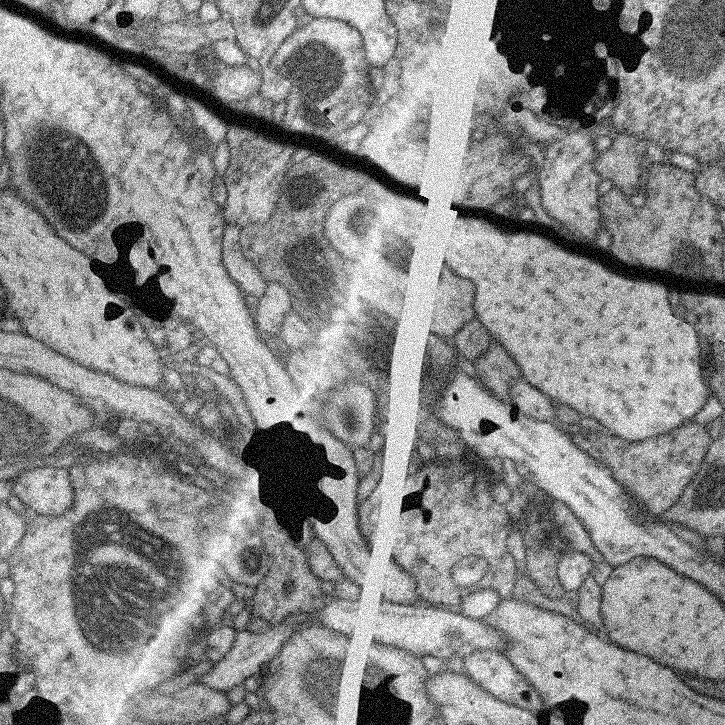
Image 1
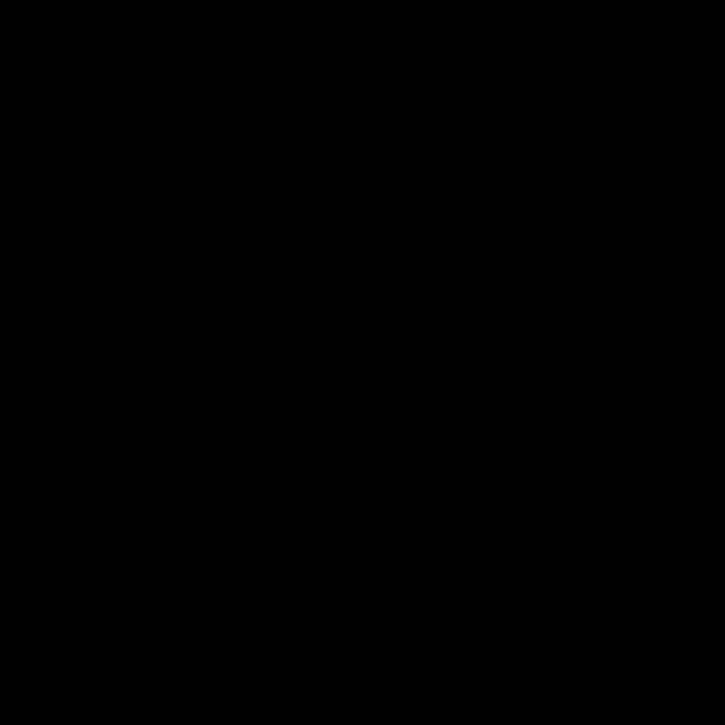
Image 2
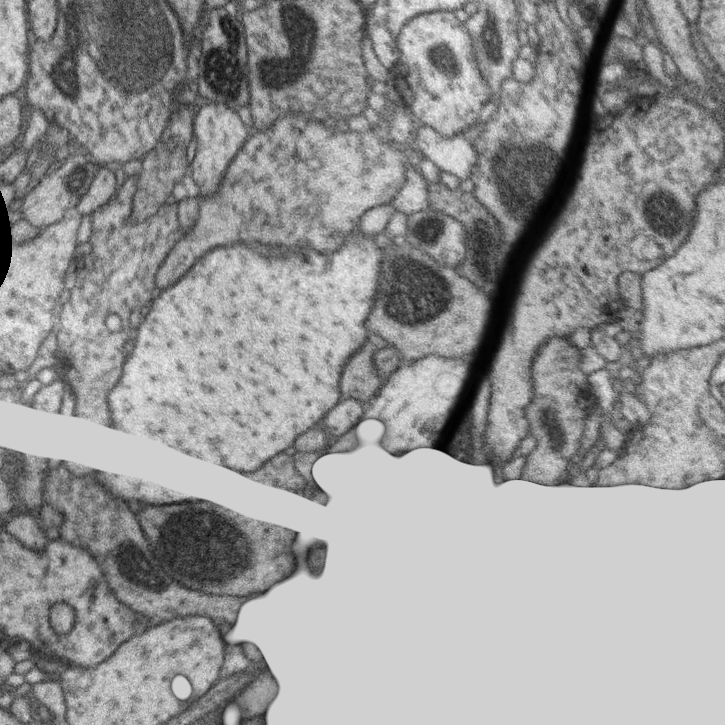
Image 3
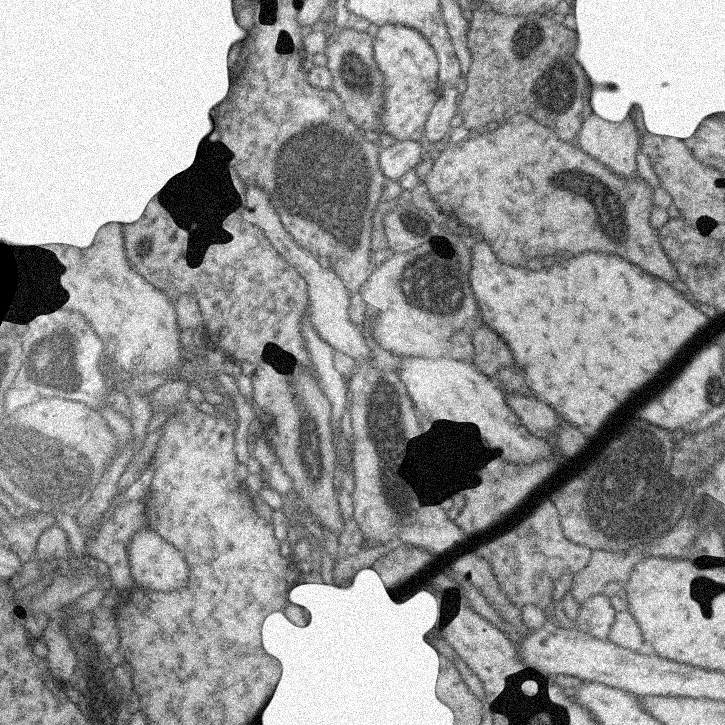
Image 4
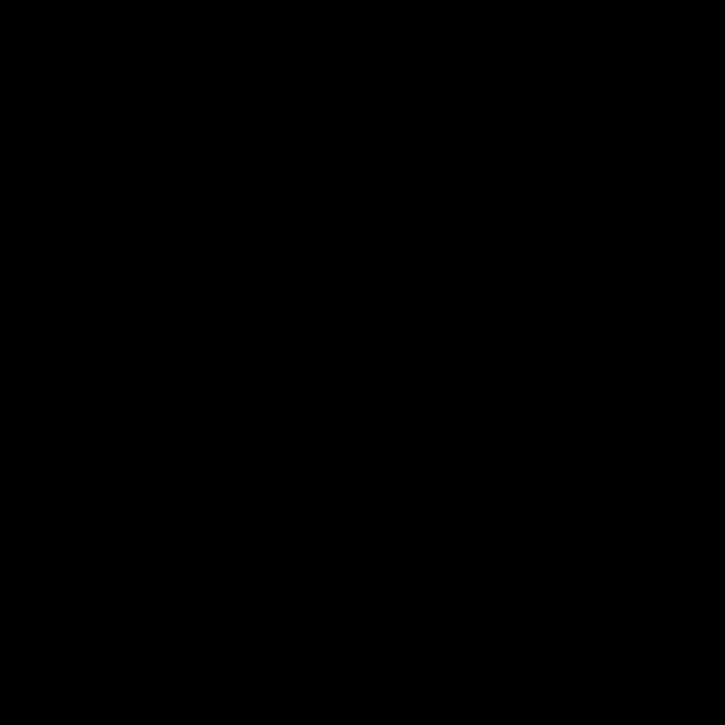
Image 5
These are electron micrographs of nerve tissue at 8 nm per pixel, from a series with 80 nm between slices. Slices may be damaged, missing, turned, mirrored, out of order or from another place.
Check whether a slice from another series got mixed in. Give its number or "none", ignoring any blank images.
none

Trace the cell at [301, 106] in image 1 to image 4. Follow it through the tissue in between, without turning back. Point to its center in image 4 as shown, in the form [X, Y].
[409, 61]

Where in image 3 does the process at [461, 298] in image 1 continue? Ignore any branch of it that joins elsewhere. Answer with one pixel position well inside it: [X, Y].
[430, 311]

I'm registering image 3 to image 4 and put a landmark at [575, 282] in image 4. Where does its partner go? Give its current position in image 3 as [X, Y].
[253, 283]

